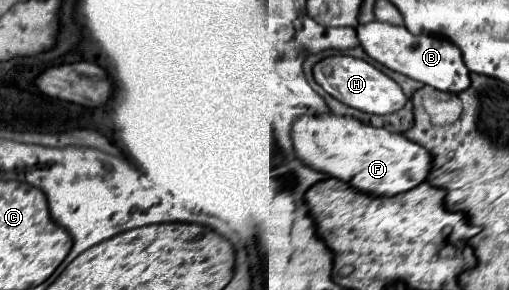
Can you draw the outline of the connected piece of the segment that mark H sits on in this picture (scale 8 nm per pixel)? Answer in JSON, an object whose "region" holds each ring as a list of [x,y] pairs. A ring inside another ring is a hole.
{"region":[[[347,55],[325,57],[319,63],[315,63],[313,75],[315,75],[315,81],[329,95],[333,95],[341,103],[355,107],[359,111],[365,111],[365,113],[389,115],[389,113],[399,111],[407,101],[401,87],[391,77],[387,77],[383,71],[379,71],[377,67],[373,67],[371,63],[367,63],[363,59],[355,59],[355,57],[347,57]]]}

